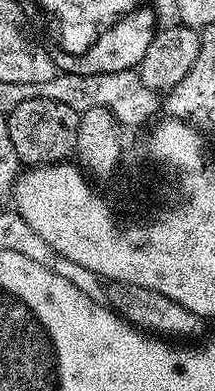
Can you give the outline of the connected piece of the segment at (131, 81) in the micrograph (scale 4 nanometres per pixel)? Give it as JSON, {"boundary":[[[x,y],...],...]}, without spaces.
{"boundary":[[[133,68],[113,72],[113,78],[67,78],[61,72],[50,82],[37,84],[37,98],[59,100],[78,112],[91,108],[107,108],[117,117],[117,121],[127,128],[143,125],[156,110],[159,110],[158,91],[149,88]]]}

